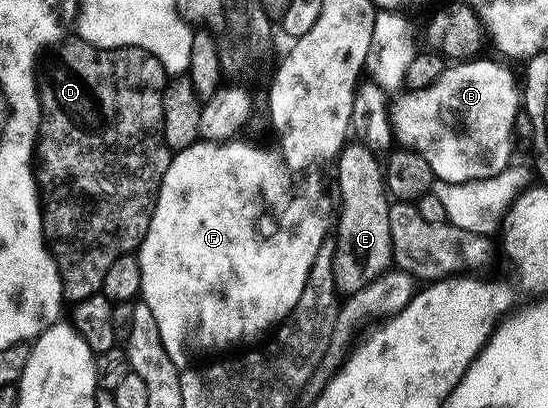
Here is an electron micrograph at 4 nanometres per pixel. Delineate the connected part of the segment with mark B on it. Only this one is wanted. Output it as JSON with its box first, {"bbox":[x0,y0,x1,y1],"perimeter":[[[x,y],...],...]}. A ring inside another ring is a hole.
{"bbox":[388,57,519,183],"perimeter":[[[474,57],[468,61],[457,61],[452,65],[446,66],[445,71],[431,85],[427,85],[418,91],[402,90],[396,96],[397,100],[392,100],[391,106],[388,108],[388,126],[391,128],[391,135],[398,139],[400,146],[407,151],[414,151],[423,157],[423,161],[427,161],[427,165],[431,165],[434,176],[438,180],[447,183],[467,183],[473,180],[491,178],[499,174],[502,170],[510,166],[509,154],[513,151],[513,143],[515,147],[515,136],[513,133],[513,121],[519,110],[519,83],[513,80],[513,75],[505,67],[500,67],[497,63],[492,63],[486,57]]]}

